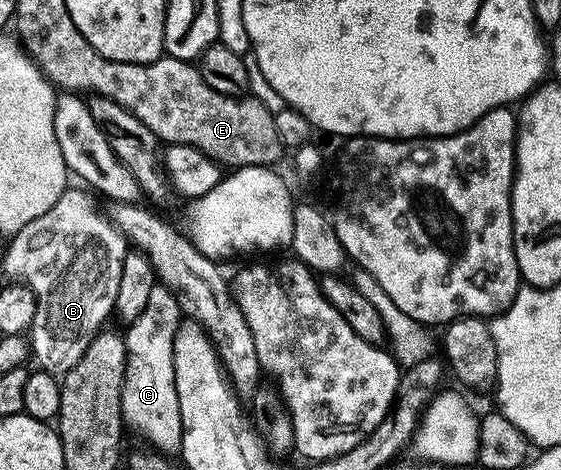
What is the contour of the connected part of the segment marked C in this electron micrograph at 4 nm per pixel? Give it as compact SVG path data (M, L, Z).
M155 284L148 296L148 304L140 316L136 316L124 330L126 340L126 375L122 389L122 417L144 434L156 450L160 452L174 452L182 444L182 421L180 420L180 396L176 396L176 372L174 371L174 341L179 322L184 315L178 306L178 297L161 284Z

